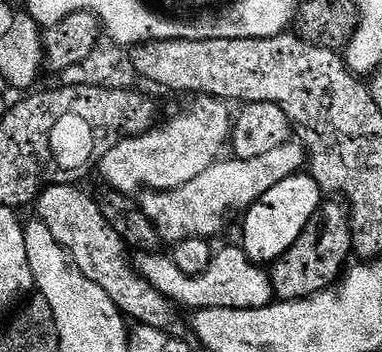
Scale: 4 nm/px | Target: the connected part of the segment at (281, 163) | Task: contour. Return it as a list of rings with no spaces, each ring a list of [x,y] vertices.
[[[297,141],[280,145],[280,149],[271,149],[260,157],[252,157],[252,161],[222,157],[204,169],[200,177],[188,181],[188,185],[180,185],[180,189],[141,192],[140,206],[144,217],[152,221],[163,244],[173,245],[189,239],[213,240],[226,223],[225,215],[233,211],[245,212],[247,207],[260,201],[260,197],[264,197],[272,185],[280,185],[280,181],[299,174],[307,163],[306,149]]]

